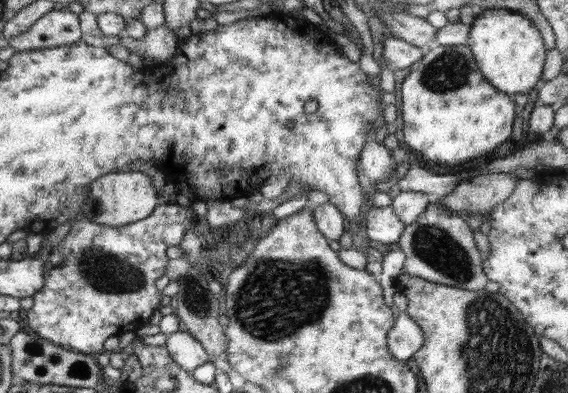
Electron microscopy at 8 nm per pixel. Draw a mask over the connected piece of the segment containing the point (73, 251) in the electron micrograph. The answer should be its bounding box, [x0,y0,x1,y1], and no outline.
[26,202,194,354]

